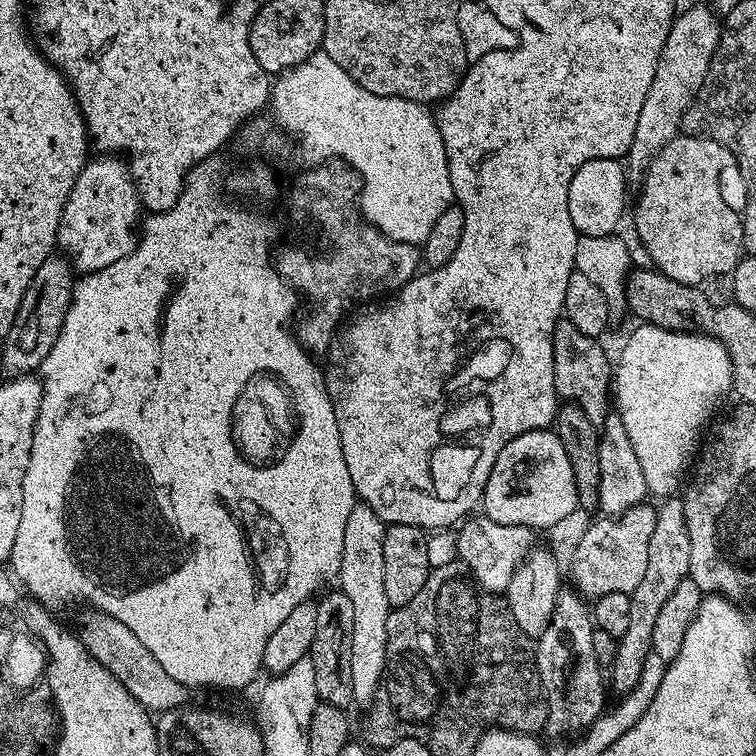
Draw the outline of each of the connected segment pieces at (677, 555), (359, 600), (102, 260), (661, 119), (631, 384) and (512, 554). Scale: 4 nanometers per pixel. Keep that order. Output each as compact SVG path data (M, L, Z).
M668 498L664 505L656 508L656 521L654 522L654 534L650 534L650 554L646 558L646 574L642 582L630 593L630 627L626 634L618 637L616 645L616 657L610 665L610 688L616 694L623 694L634 690L642 678L642 668L652 651L651 634L654 622L666 598L674 593L678 584L689 577L690 570L690 530L686 530L686 514L684 502L680 498Z
M357 502L350 509L350 518L344 520L346 534L342 538L342 562L340 563L340 574L338 577L339 591L350 598L354 605L354 626L352 636L346 645L346 651L350 654L350 686L352 687L352 699L358 705L367 705L376 696L380 680L384 676L384 667L388 657L388 621L389 606L386 598L386 581L382 575L382 538L386 527L384 520L374 514L374 510L368 504Z
M89 159L78 174L70 190L70 198L66 198L56 235L59 251L80 274L114 266L118 258L129 256L138 243L137 233L132 231L135 228L137 231L136 215L142 212L142 205L132 171L123 159L100 159L104 160Z
M707 3L704 4L696 4L685 12L683 9L672 22L666 46L662 46L662 58L658 58L658 70L654 70L650 94L646 94L646 102L642 102L642 114L638 114L638 127L634 129L634 142L626 157L627 167L631 171L633 168L636 174L643 173L658 150L662 150L662 146L681 131L682 118L704 85L722 27L721 17Z
M645 323L636 327L640 328L629 334L628 341L620 352L620 361L617 359L614 364L614 408L620 413L622 426L626 426L626 435L630 437L630 446L634 446L634 454L638 454L638 463L642 465L649 493L653 497L668 498L675 493L672 491L676 487L681 487L693 463L697 451L696 439L699 438L704 423L711 418L720 399L727 392L733 391L732 363L723 346L709 336L662 330Z
M483 514L477 516L477 520L469 519L459 529L461 532L455 537L456 554L461 561L464 559L465 566L472 571L473 577L471 576L471 579L481 589L492 594L500 594L508 587L516 568L524 562L525 557L533 550L532 536L534 536L534 532L533 529L526 526L502 526L502 522L494 522Z

